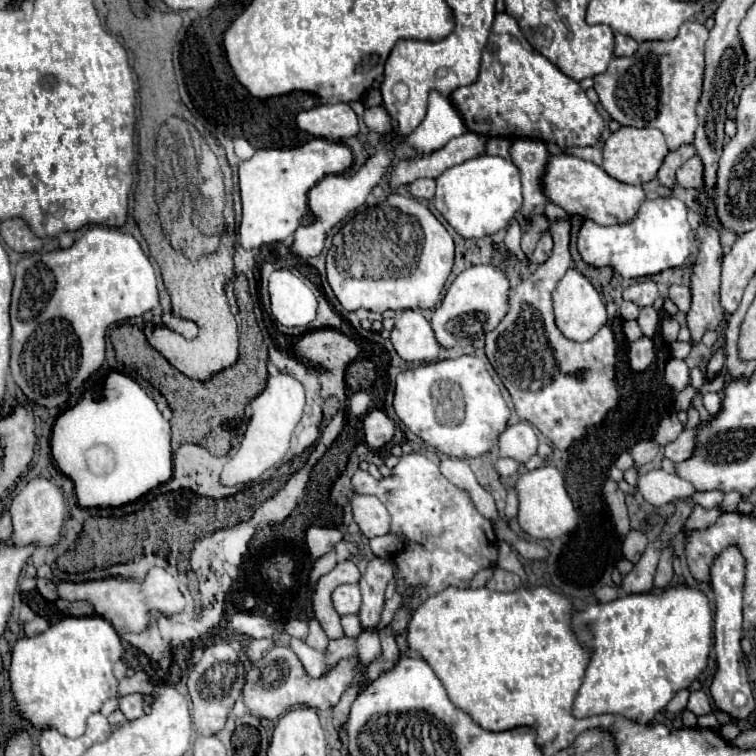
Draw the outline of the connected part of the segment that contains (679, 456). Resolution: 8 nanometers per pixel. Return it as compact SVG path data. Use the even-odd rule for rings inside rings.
M683 429L681 435L665 445L665 457L679 463L685 461L693 455L693 447L695 447L695 431L693 429Z

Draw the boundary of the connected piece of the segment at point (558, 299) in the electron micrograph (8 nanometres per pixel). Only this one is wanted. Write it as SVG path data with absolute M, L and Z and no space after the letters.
M569 269L559 281L553 293L553 305L555 305L555 321L559 331L573 341L589 341L607 321L607 311L601 295L593 287L593 283L577 269Z

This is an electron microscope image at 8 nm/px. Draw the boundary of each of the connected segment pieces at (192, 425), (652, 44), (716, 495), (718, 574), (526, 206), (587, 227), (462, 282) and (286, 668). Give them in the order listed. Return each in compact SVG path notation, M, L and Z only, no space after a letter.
M243 273L237 275L233 287L239 303L239 315L243 319L241 339L239 339L239 361L229 369L223 369L217 375L213 375L209 381L189 379L179 369L169 365L169 361L149 345L149 341L145 339L139 327L125 323L111 331L111 343L117 361L123 363L127 369L139 371L139 375L143 375L155 389L161 391L161 395L167 399L169 407L173 409L173 419L171 419L173 441L179 445L181 443L201 445L215 457L223 457L231 451L231 439L243 421L245 407L267 385L267 345L255 321L253 303L249 299L247 277Z
M687 21L681 25L679 33L671 41L645 41L631 57L615 57L611 59L605 73L595 77L595 91L601 99L605 111L621 125L629 127L655 127L665 135L669 149L677 149L683 143L693 143L693 135L697 129L697 115L695 107L701 97L703 87L703 71L705 71L705 41L707 41L707 27L695 21Z
M713 491L713 493L695 493L693 495L693 503L701 505L703 509L713 509L723 501L723 493L721 491Z
M729 545L723 549L713 565L711 565L711 587L715 593L715 655L717 655L717 673L711 685L711 695L715 705L729 713L733 719L745 719L753 707L753 693L747 683L747 671L743 665L743 651L741 651L741 601L743 601L743 585L745 585L745 557L741 555L737 545Z
M517 139L511 147L511 159L521 169L523 207L521 215L541 215L547 203L543 193L543 173L549 161L547 143L537 139Z
M676 187L668 197L645 201L637 217L627 225L601 227L587 219L577 241L581 257L595 267L611 265L621 277L645 277L683 265L695 247L695 239L691 237L691 227L687 221L687 204L693 202L699 193L699 190Z
M475 265L457 275L451 287L441 301L441 307L435 309L431 327L441 347L467 347L475 337L483 337L507 313L509 301L509 279L497 265Z
M277 643L263 655L263 659L255 667L247 669L247 677L245 677L247 683L243 687L243 701L249 709L249 713L253 713L257 717L271 719L271 721L295 705L305 705L305 707L325 711L325 709L335 707L339 703L341 695L351 685L359 685L361 689L365 689L369 685L369 681L365 679L365 673L367 673L367 667L359 659L349 657L349 659L339 661L339 665L335 665L335 669L331 669L331 673L327 677L313 679L307 675L301 661L297 659L297 655L287 645Z

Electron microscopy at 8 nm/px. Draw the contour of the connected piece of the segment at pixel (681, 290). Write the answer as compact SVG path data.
M671 285L669 287L669 299L681 309L681 311L689 311L689 305L691 305L691 293L689 293L689 287L685 285Z

